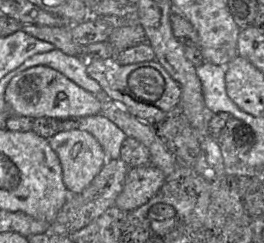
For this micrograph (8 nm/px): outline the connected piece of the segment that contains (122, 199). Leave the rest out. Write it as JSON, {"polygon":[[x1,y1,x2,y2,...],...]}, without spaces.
{"polygon":[[154,165,130,168,115,206,131,212,146,204,163,187,167,176]]}

